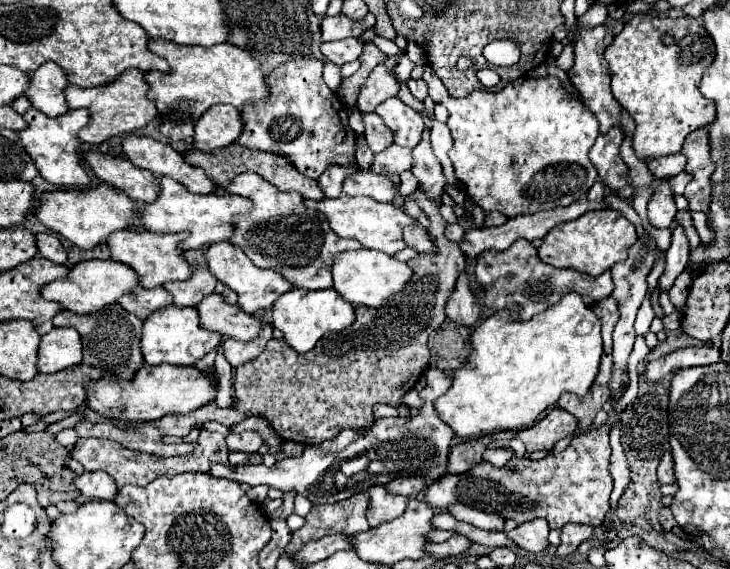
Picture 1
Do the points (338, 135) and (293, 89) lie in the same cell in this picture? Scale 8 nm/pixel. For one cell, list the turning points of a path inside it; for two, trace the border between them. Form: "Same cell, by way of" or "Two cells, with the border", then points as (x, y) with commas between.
Same cell, by way of (341, 134), (324, 112), (312, 112)

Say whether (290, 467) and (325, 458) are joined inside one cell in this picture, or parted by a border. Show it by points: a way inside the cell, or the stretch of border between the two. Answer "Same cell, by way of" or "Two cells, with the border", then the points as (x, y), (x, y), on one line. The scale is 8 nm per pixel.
Same cell, by way of (309, 466)

